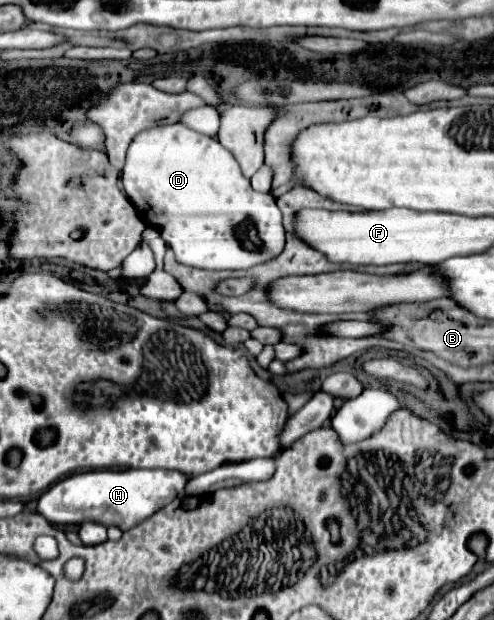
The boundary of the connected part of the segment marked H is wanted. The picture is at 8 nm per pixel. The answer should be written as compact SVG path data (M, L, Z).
M167 469L75 473L45 491L37 503L37 511L55 525L79 525L83 521L95 521L101 525L115 525L125 531L163 509L163 505L175 497L183 497L189 481L191 477L187 473Z

